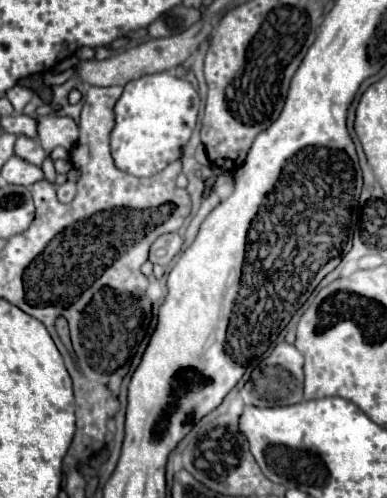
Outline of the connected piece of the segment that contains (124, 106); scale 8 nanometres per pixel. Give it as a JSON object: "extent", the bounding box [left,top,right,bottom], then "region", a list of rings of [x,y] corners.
{"extent":[111,71,199,177],"region":[[[169,71],[143,75],[135,81],[129,81],[123,89],[123,95],[115,103],[115,127],[111,129],[111,157],[115,165],[135,177],[151,177],[159,171],[163,171],[169,163],[177,161],[183,153],[183,147],[187,145],[199,113],[199,93],[193,89],[193,85],[187,79],[175,77]]]}

